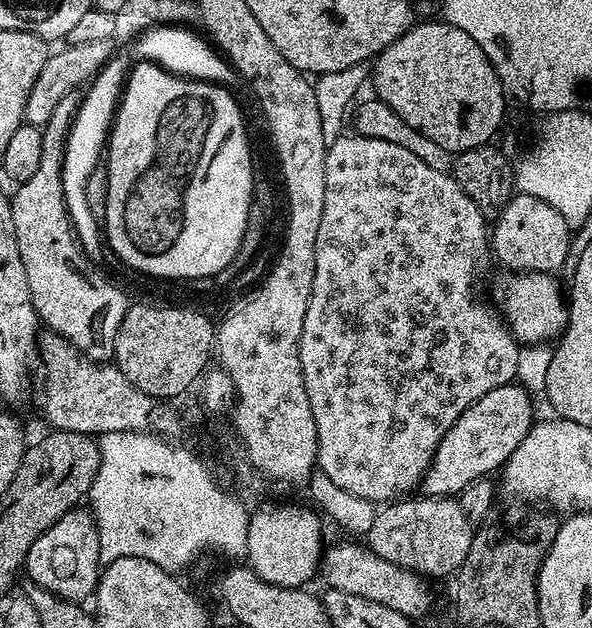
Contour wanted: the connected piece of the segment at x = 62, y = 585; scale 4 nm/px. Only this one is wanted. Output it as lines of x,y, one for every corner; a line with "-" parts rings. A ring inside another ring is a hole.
75,507
59,521
52,523
52,527
48,527
48,531
44,531
36,543
32,543
24,569
25,572
30,572
27,573
29,580
47,589
52,595
82,603
93,598
97,590
99,555
98,528
94,525
94,515
85,508

